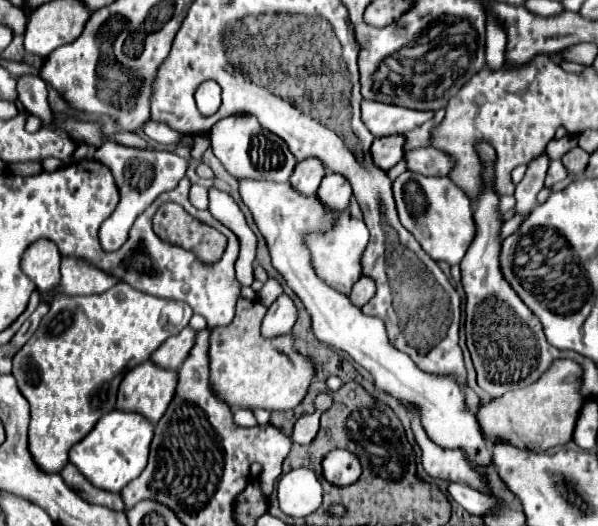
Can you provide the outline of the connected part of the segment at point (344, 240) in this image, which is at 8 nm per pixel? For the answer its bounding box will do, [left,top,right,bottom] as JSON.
[305,209,369,295]

